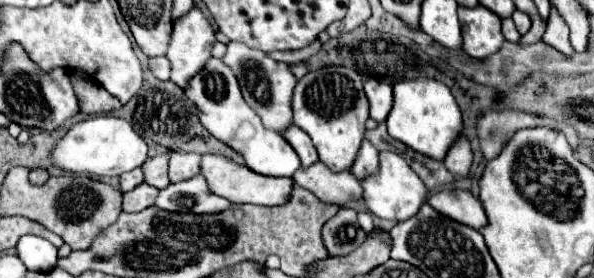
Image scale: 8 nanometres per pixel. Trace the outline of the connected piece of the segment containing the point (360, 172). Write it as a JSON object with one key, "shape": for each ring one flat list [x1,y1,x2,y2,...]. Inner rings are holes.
{"shape":[[363,140,359,156,357,156,351,172,359,182,363,182,365,178,379,172,379,152,373,148,373,144,369,140]]}

